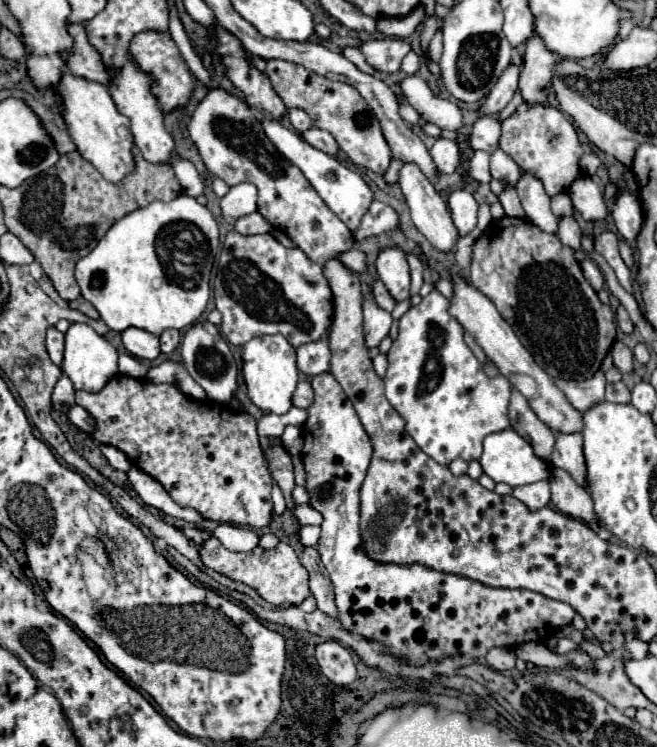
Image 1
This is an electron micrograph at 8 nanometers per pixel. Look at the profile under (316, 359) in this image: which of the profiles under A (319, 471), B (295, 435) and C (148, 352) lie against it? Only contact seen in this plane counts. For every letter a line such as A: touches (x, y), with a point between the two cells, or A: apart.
A: touches (318, 374)
B: apart
C: apart

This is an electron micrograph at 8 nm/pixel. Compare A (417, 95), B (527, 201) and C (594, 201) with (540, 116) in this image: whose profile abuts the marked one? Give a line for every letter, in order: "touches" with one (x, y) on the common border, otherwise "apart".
A: apart
B: touches (539, 180)
C: touches (573, 183)

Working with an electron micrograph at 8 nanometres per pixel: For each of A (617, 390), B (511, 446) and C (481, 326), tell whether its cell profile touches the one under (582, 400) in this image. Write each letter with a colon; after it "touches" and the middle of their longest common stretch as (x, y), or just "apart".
A: touches (604, 392)
B: apart
C: touches (567, 397)

